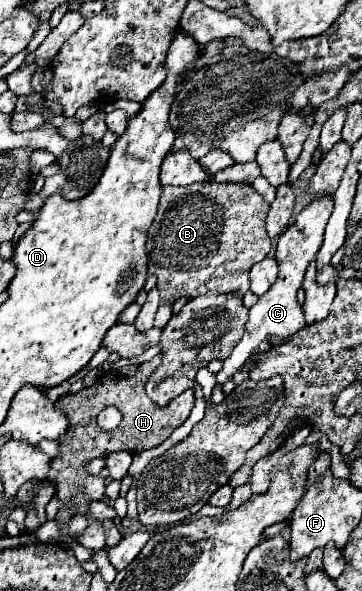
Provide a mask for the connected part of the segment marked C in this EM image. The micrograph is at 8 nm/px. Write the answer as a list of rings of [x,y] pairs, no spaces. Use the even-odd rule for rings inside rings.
[[[320,197],[314,199],[302,213],[298,213],[296,223],[292,227],[288,227],[276,245],[276,261],[278,261],[278,279],[276,283],[256,301],[256,305],[250,309],[248,313],[248,323],[246,323],[246,331],[244,337],[238,341],[238,345],[234,347],[234,351],[230,353],[228,359],[224,359],[222,363],[222,371],[216,373],[216,385],[224,385],[236,371],[240,371],[244,367],[244,363],[248,361],[248,357],[256,351],[256,347],[266,341],[268,337],[276,337],[276,339],[286,339],[292,337],[294,333],[298,333],[305,325],[305,318],[301,305],[296,301],[296,291],[302,287],[302,279],[306,273],[308,263],[314,259],[316,251],[322,245],[322,235],[324,235],[324,227],[328,223],[332,211],[332,199],[330,197]]]

